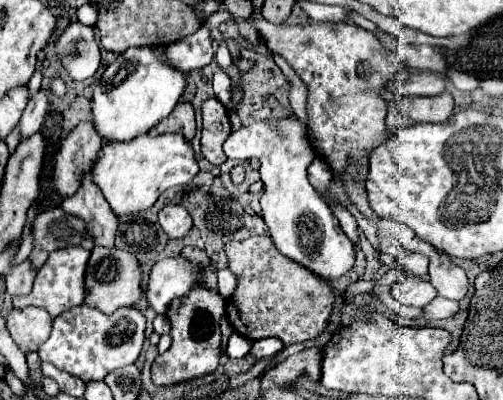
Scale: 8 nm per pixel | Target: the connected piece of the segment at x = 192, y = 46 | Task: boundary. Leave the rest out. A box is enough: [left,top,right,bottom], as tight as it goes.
[166,25,212,73]

